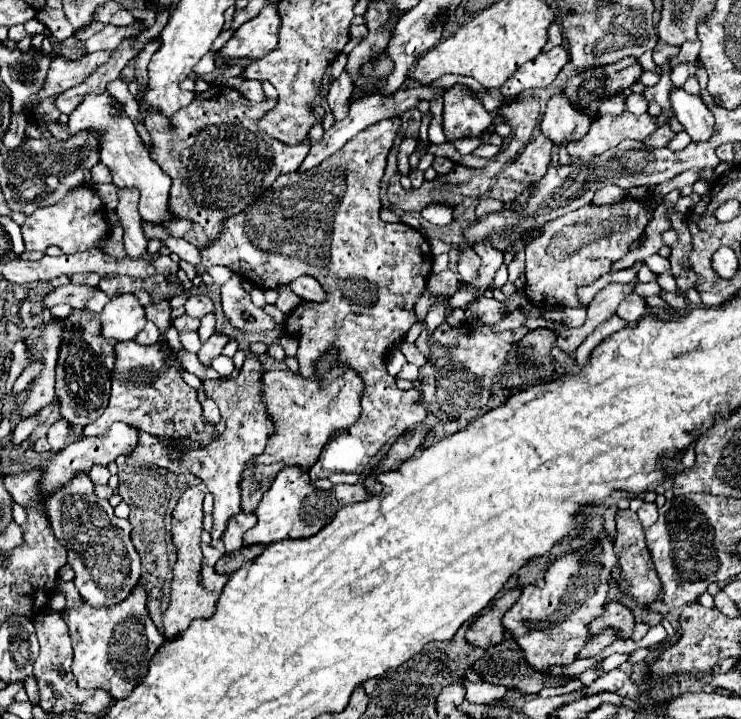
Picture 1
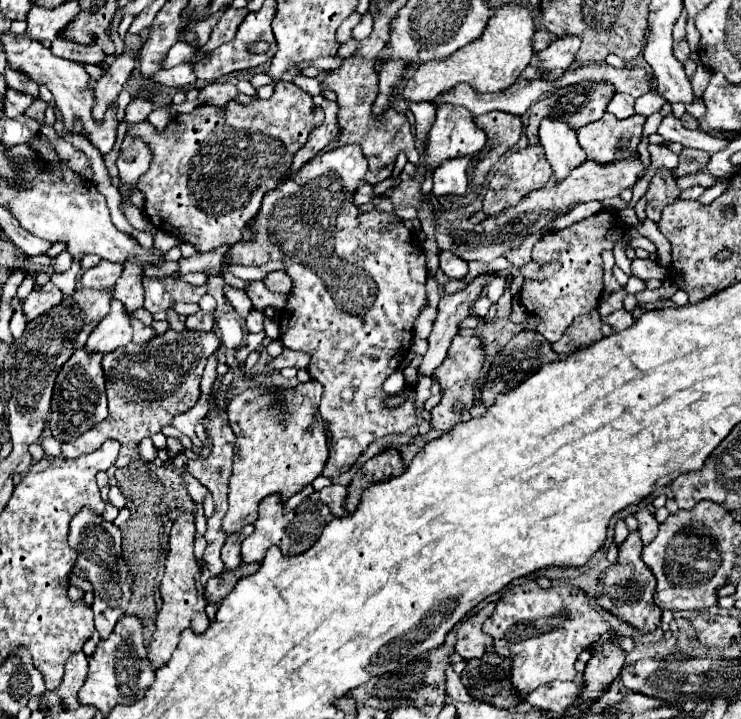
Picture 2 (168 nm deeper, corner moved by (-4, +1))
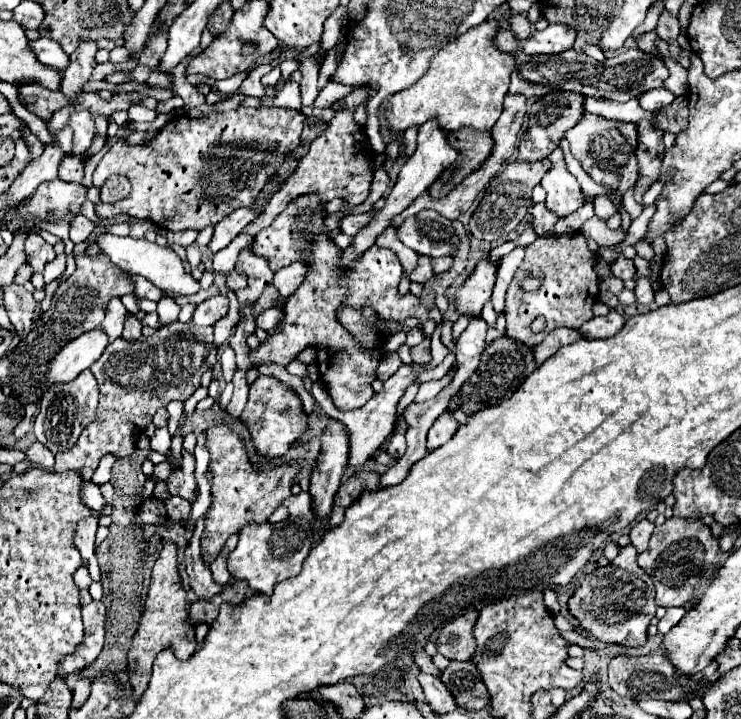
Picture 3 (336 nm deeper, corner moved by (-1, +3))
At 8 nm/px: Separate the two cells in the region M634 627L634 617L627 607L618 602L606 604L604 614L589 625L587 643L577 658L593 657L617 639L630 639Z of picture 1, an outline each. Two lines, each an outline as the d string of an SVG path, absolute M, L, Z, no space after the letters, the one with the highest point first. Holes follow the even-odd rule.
M618 602L605 605L604 614L589 625L587 638L600 636L607 631L615 632L617 639L630 639L635 627L635 620L630 610Z
M607 631L600 634L597 637L591 637L585 643L584 648L581 649L580 654L577 658L588 658L602 652L603 649L607 648L610 644L616 641L615 632Z

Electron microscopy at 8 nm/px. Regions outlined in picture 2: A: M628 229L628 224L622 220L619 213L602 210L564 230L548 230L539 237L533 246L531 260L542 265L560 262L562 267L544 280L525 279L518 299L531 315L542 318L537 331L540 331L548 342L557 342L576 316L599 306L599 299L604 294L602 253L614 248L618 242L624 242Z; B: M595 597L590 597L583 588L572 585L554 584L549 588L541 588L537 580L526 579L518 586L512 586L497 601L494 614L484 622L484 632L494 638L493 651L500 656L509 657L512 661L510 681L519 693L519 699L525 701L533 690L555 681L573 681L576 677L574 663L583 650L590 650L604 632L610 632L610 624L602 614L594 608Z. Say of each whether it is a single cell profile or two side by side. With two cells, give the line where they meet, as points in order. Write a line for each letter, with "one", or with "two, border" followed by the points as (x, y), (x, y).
A: one
B: one

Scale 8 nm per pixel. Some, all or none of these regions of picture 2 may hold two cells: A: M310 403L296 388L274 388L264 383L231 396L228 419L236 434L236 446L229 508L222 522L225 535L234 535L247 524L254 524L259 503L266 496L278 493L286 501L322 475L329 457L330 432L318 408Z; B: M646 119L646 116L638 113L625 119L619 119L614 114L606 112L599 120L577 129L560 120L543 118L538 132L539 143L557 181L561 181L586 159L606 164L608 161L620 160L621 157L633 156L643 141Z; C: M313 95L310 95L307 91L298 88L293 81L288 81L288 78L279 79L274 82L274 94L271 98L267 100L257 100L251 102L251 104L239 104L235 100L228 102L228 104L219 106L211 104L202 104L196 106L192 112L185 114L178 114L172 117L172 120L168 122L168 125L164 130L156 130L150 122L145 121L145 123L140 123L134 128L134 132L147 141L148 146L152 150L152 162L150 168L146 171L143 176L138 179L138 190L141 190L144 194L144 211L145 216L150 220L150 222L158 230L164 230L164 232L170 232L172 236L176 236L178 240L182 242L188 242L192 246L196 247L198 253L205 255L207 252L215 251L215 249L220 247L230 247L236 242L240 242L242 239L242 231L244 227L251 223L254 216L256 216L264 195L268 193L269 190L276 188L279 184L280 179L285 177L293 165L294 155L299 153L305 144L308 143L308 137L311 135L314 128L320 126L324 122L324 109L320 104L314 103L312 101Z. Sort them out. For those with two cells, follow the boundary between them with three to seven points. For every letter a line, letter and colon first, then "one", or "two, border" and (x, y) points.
A: one
B: two, border (577, 129), (576, 139), (587, 158)
C: one

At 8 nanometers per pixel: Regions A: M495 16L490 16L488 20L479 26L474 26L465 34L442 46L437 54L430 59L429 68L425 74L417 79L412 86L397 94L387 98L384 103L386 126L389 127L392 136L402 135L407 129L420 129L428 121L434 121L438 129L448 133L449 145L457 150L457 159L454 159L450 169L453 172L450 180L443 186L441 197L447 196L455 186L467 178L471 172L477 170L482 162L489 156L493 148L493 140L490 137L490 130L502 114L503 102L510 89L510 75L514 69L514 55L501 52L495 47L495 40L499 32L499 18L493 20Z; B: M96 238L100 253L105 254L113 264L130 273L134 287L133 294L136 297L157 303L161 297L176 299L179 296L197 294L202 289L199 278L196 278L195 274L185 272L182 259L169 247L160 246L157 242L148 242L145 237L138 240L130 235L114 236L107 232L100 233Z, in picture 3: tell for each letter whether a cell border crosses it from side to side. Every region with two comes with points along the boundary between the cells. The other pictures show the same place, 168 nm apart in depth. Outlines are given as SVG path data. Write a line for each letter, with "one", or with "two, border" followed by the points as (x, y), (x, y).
A: two, border (489, 131), (464, 126), (448, 133)
B: two, border (130, 275), (136, 274), (144, 277), (161, 292), (162, 296)

